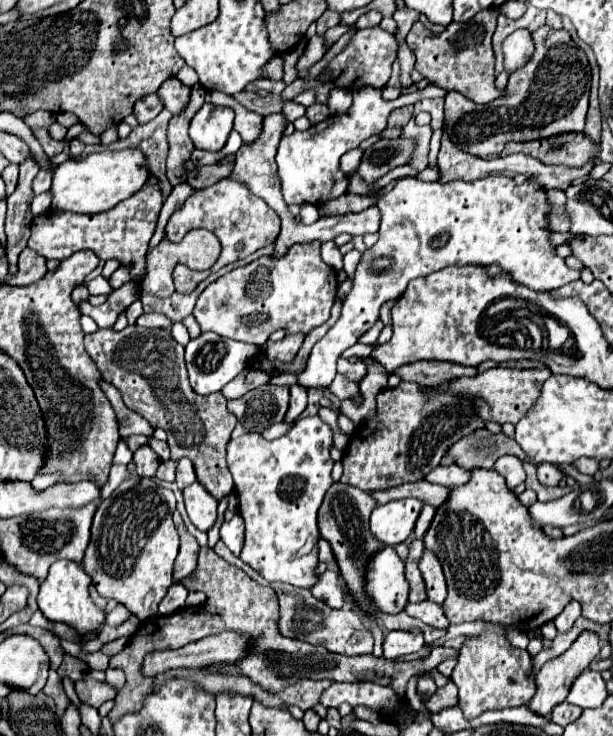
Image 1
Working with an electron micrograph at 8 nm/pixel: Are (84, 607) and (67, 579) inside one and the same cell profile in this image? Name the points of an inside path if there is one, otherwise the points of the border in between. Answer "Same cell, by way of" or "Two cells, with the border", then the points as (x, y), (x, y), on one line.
Same cell, by way of (78, 597)

